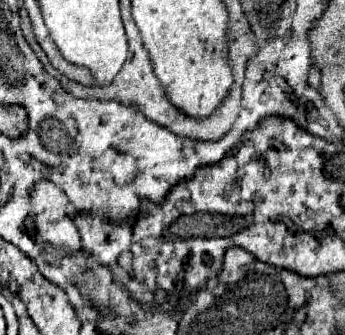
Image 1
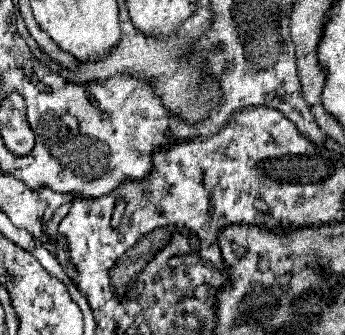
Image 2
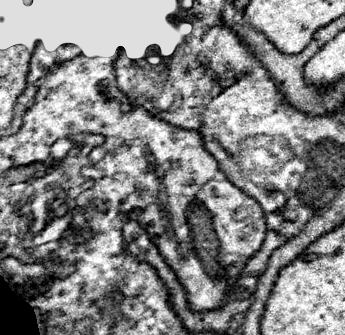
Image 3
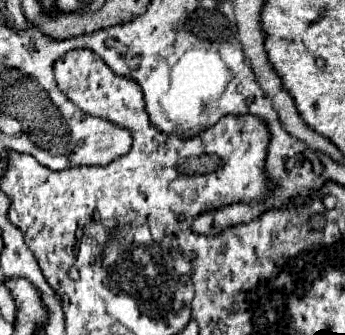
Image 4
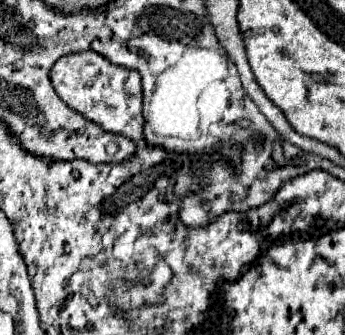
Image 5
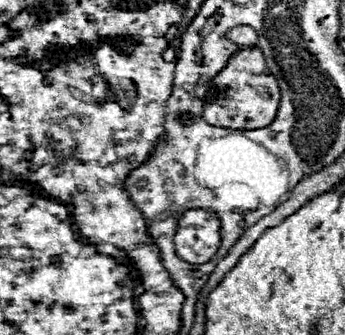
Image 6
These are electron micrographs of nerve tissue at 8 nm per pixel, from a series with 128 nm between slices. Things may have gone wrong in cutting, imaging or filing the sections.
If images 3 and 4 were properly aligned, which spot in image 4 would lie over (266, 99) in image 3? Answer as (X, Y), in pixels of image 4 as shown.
(148, 54)

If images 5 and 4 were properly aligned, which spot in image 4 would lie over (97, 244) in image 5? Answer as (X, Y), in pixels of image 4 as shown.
(97, 244)

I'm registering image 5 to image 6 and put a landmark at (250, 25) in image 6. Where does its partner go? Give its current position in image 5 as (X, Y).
(38, 77)

